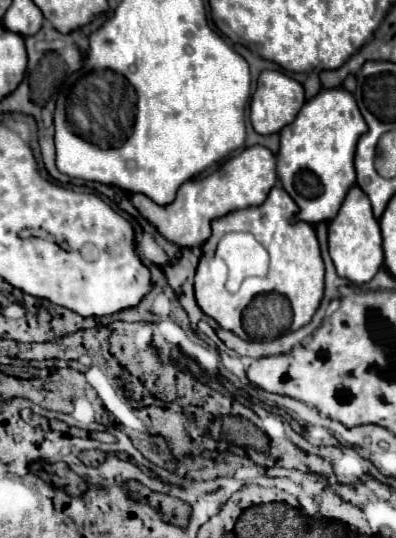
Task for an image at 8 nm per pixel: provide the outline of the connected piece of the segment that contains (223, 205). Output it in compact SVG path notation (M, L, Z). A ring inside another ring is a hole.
M251 146L251 148L245 148L241 154L237 154L235 158L227 160L211 176L203 180L185 182L179 188L175 202L169 206L159 206L143 194L133 194L131 202L139 210L139 214L147 218L157 228L157 232L165 236L169 242L181 248L197 248L209 238L211 220L241 208L261 206L269 190L275 186L275 182L277 182L277 172L275 172L273 152L265 146Z

